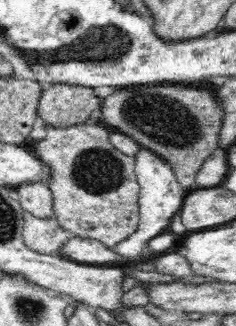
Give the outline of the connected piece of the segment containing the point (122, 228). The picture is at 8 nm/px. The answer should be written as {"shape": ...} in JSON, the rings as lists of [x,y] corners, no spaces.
{"shape":[[[102,123],[97,125],[77,124],[71,128],[45,126],[48,135],[36,144],[37,157],[53,171],[49,188],[53,195],[54,216],[61,228],[80,238],[101,242],[105,247],[114,248],[136,232],[139,218],[140,185],[135,174],[135,157],[117,150],[110,141],[111,129]]]}

